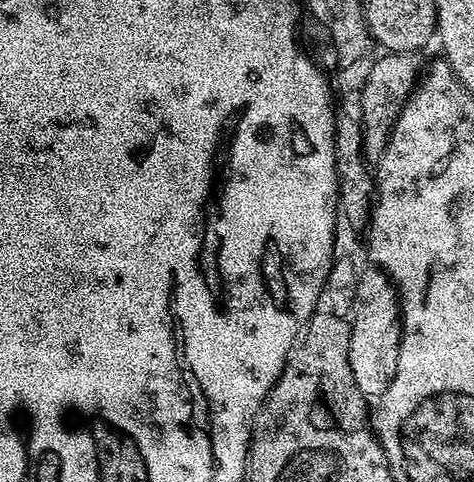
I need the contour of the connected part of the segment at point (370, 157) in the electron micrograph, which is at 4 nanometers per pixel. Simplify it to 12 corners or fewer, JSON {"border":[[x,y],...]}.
{"border":[[419,53],[382,54],[361,92],[363,156],[376,166],[417,87]]}

